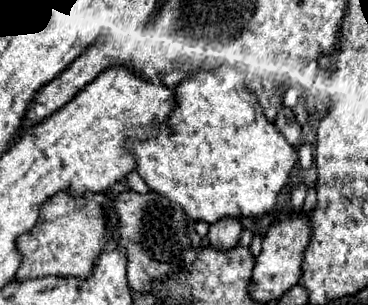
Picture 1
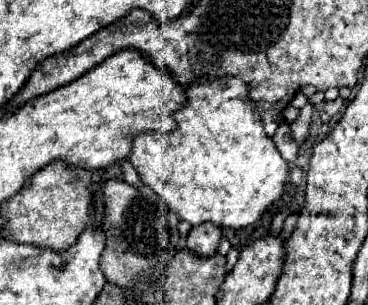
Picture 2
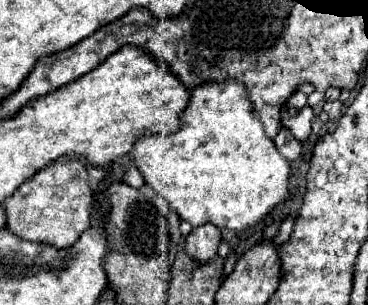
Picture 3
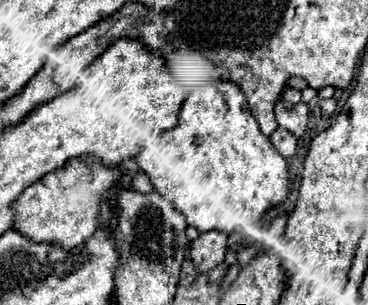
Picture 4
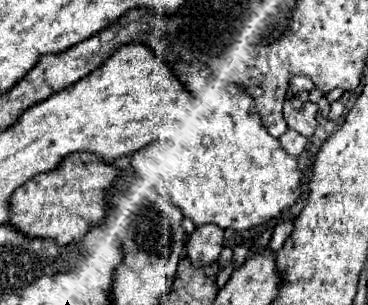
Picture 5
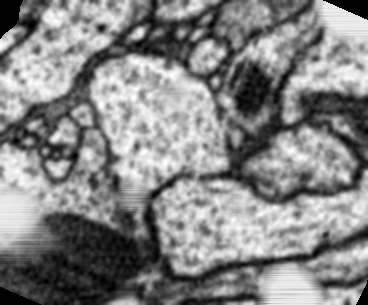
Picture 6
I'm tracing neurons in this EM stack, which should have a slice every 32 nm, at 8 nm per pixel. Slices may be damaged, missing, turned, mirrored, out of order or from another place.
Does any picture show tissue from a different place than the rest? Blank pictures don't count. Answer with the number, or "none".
none

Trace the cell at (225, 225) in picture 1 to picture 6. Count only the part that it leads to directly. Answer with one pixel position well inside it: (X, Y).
(207, 56)

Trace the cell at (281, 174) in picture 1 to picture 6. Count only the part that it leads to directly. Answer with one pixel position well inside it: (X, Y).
(159, 119)

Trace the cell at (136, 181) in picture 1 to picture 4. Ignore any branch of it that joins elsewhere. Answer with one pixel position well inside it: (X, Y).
(141, 183)

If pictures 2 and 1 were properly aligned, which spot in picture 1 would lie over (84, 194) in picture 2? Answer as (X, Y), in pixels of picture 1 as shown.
(99, 213)

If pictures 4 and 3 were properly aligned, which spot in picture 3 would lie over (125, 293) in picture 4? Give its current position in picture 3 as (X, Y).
(119, 289)

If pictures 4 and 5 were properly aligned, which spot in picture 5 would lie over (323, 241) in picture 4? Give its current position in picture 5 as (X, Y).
(332, 241)

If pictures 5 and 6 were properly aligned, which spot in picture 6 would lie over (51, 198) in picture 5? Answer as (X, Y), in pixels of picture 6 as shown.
(320, 167)

